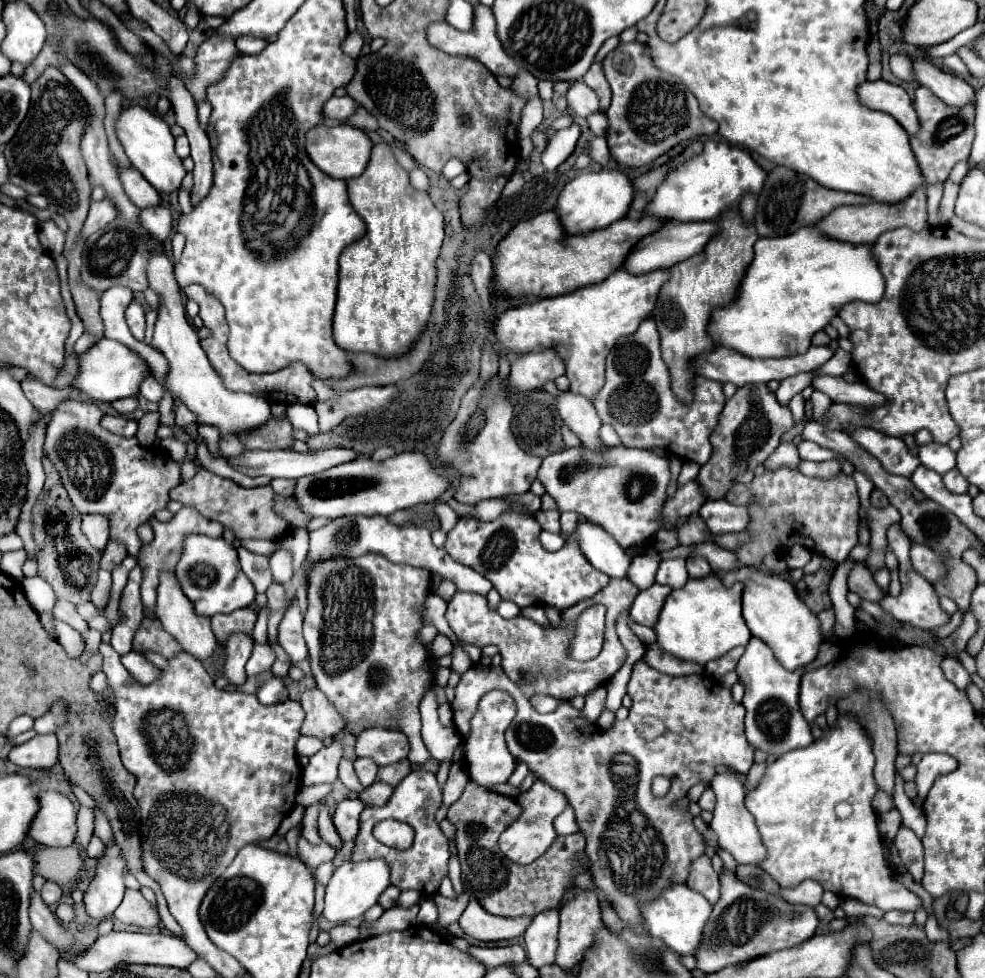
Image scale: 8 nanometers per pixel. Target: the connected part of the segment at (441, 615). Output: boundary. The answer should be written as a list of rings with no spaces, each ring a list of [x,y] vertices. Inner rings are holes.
[[[429,594],[427,596],[427,602],[425,602],[425,622],[429,620],[429,622],[433,622],[435,626],[437,626],[437,630],[439,632],[443,632],[443,634],[447,634],[447,632],[451,632],[449,630],[449,624],[447,624],[447,620],[445,620],[445,608],[447,608],[447,602],[445,600],[441,600],[437,594]]]

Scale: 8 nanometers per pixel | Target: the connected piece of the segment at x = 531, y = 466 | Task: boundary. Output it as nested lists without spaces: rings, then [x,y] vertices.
[[[495,376],[489,382],[477,380],[461,400],[459,412],[437,444],[435,458],[453,466],[461,478],[455,488],[455,500],[461,504],[477,504],[485,498],[501,498],[507,494],[523,494],[537,478],[541,458],[525,454],[511,432],[513,406],[505,396],[503,382]]]

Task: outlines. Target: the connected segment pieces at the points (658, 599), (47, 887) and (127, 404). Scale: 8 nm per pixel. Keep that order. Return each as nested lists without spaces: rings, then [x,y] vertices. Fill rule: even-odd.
[[[653,584],[647,590],[641,590],[631,606],[629,618],[633,618],[633,622],[637,622],[637,624],[653,628],[657,624],[657,616],[661,612],[663,602],[669,596],[669,592],[671,592],[671,588],[661,586],[661,584]]]
[[[45,882],[43,884],[43,890],[41,890],[41,896],[43,896],[43,900],[45,900],[45,904],[47,906],[53,906],[53,904],[57,904],[59,902],[59,898],[61,898],[61,888],[55,884],[55,882]]]
[[[129,396],[129,398],[123,398],[123,400],[115,400],[113,402],[113,408],[119,412],[119,414],[131,414],[139,408],[139,402],[137,402],[137,396]]]

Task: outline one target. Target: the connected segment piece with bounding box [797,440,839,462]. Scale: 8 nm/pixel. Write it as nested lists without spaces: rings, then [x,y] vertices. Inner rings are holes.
[[[801,440],[797,444],[797,452],[799,452],[801,460],[817,460],[817,462],[823,462],[823,460],[839,458],[839,456],[835,456],[835,452],[827,452],[827,448],[821,448],[815,442],[807,442],[807,440]]]

